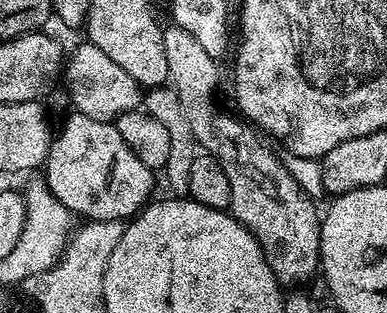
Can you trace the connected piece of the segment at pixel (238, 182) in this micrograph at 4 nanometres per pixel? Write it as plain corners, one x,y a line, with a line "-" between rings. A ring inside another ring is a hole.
174,25
164,26
163,52
167,62
167,83
177,93
181,119
190,138
206,154
221,161
221,169
225,169
229,177
230,214
234,215
238,223
245,224
251,230
265,253
265,261
269,261
269,269
273,269
280,284
303,285
321,267
320,208
315,208
314,201
287,172
286,165
277,156
271,155
270,149
258,139
260,136
246,122
238,118
235,120
233,116
219,111
214,95
219,87
220,64
209,57
209,53
205,53
193,33
185,33
185,29

